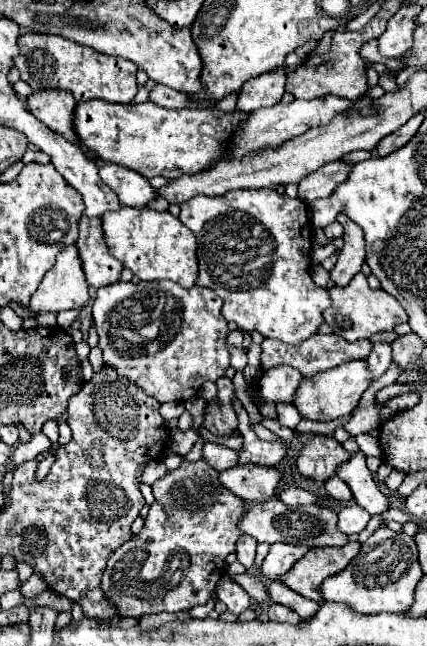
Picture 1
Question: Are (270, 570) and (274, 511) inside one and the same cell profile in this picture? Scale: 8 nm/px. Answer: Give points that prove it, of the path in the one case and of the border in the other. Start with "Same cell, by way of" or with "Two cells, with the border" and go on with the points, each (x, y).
Two cells, with the border (270, 545), (275, 543), (286, 543), (306, 546), (306, 548), (309, 549)

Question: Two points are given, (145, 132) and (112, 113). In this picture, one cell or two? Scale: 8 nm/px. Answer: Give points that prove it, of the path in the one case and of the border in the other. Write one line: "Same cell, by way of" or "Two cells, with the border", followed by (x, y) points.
Same cell, by way of (123, 114)

